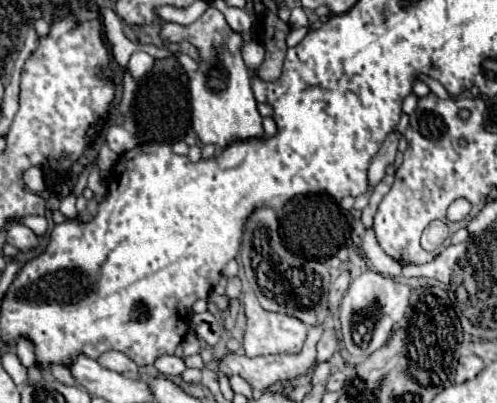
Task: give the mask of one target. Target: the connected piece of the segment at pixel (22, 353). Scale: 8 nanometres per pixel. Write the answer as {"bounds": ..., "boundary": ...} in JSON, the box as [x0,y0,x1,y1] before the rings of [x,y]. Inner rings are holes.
{"bounds":[16,339,36,367],"boundary":[[[20,339],[16,343],[16,355],[20,359],[20,363],[24,367],[32,367],[36,365],[36,359],[34,359],[34,345],[28,341],[28,339]]]}

